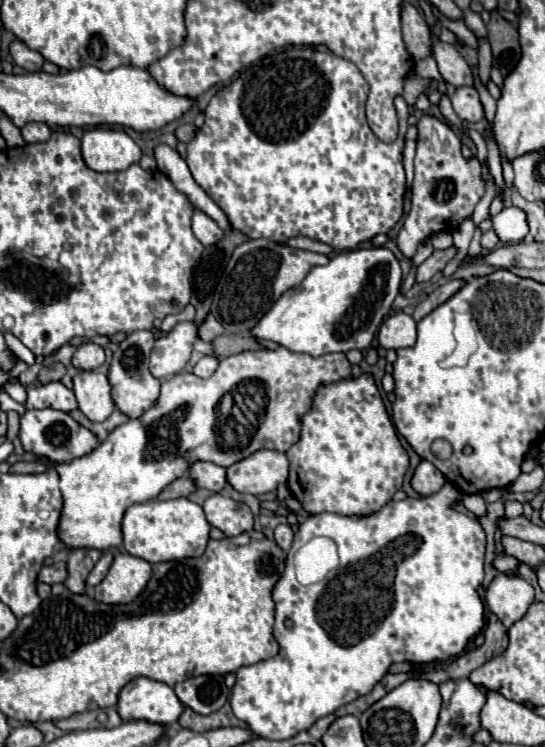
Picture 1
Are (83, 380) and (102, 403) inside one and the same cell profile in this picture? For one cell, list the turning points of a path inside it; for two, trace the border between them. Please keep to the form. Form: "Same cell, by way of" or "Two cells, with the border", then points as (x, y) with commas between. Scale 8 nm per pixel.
Same cell, by way of (90, 391)

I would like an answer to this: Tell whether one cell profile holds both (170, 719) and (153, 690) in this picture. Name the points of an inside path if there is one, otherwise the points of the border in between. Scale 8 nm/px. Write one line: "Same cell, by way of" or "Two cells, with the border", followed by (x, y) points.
Same cell, by way of (162, 704)

